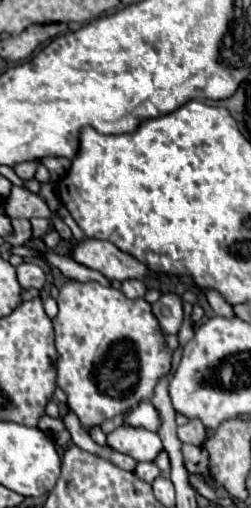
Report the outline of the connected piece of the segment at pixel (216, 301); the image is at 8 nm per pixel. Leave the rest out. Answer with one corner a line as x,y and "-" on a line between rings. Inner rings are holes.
208,290
208,292
206,292
206,298
208,298
208,304
210,304
210,308
214,310
214,314
224,316
224,318
232,318
232,316
234,316
232,306
226,304
226,300
224,300
216,290

